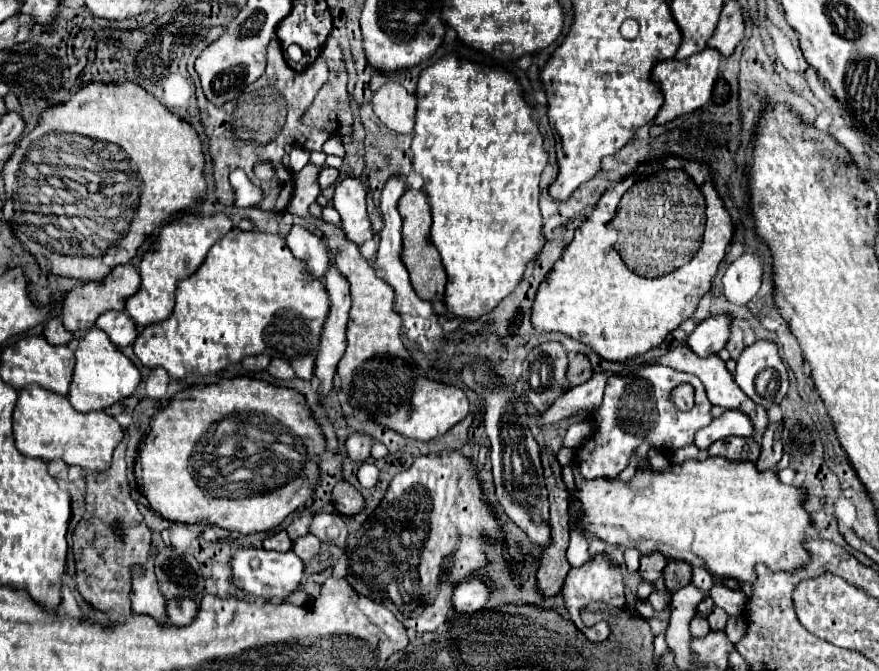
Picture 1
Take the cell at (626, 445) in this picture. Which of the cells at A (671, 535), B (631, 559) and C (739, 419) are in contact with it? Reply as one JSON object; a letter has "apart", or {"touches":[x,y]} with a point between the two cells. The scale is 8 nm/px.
{"A":{"touches":[600,477]},"B":"apart","C":{"touches":[700,429]}}

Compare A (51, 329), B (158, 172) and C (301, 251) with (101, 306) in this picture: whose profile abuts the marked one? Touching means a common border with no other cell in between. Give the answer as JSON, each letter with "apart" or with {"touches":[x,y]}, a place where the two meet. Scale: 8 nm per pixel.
{"A":{"touches":[64,326]},"B":{"touches":[107,273]},"C":"apart"}

